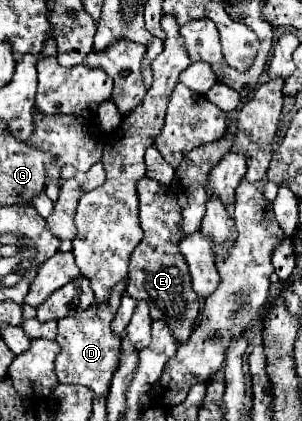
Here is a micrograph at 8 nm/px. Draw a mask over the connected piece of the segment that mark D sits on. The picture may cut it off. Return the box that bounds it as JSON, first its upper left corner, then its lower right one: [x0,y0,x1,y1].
[55,281,125,395]

